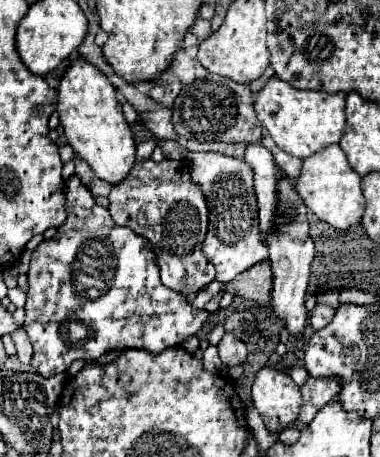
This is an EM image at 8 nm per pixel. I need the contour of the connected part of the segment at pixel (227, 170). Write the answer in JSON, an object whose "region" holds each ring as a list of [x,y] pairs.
{"region":[[[188,152],[186,158],[192,166],[192,180],[206,192],[210,208],[210,224],[202,252],[216,266],[216,280],[226,284],[268,258],[268,246],[258,236],[258,208],[252,190],[252,170],[244,160],[218,152]]]}

